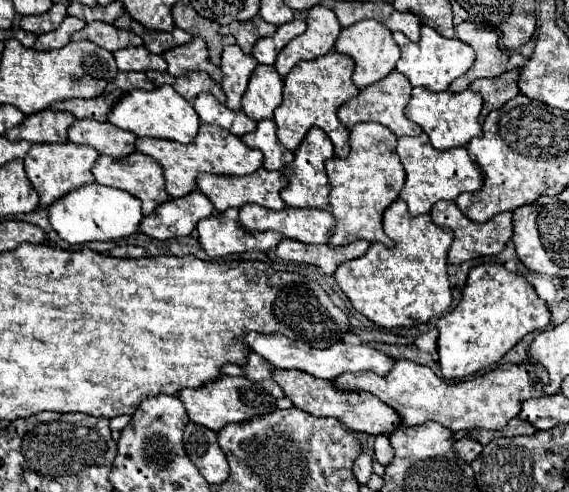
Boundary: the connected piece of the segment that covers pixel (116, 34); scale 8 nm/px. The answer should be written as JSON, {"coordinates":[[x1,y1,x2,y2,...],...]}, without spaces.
{"coordinates":[[89,23,85,25,81,31,73,33,71,37,73,41,81,41,81,39,87,39,87,41,93,41,97,43,99,47,107,49,107,51,117,51,117,49,130,46,143,45,142,39,136,34,119,30,115,25,109,25,109,23]]}

